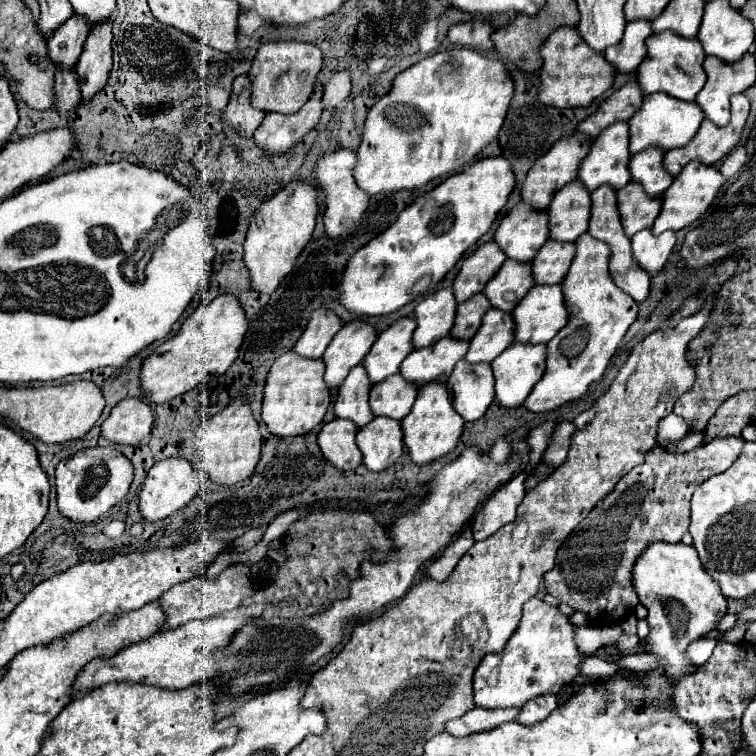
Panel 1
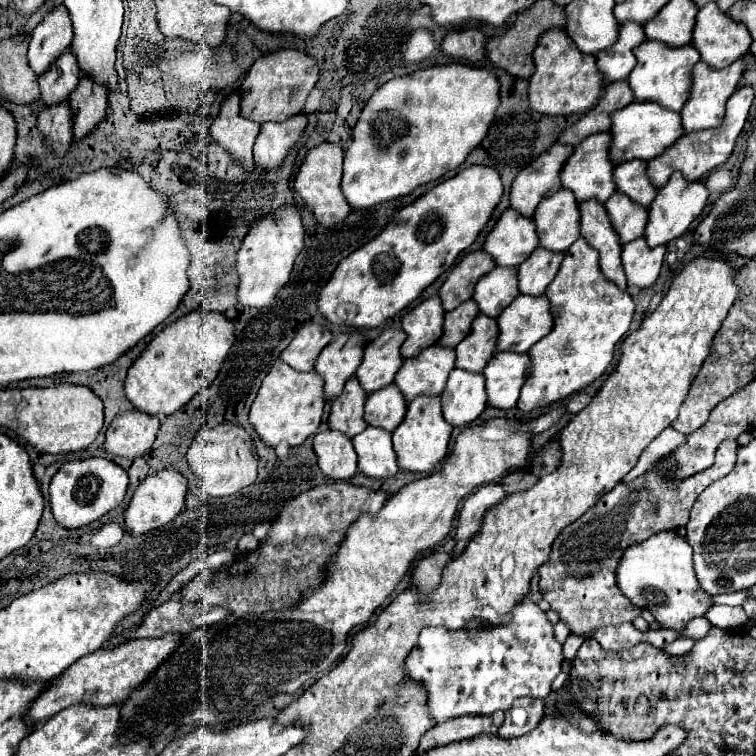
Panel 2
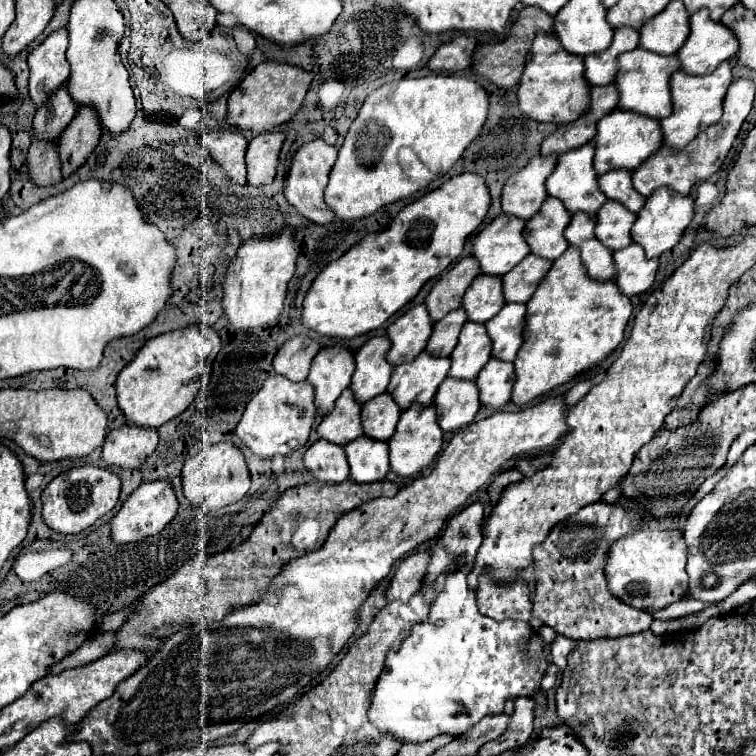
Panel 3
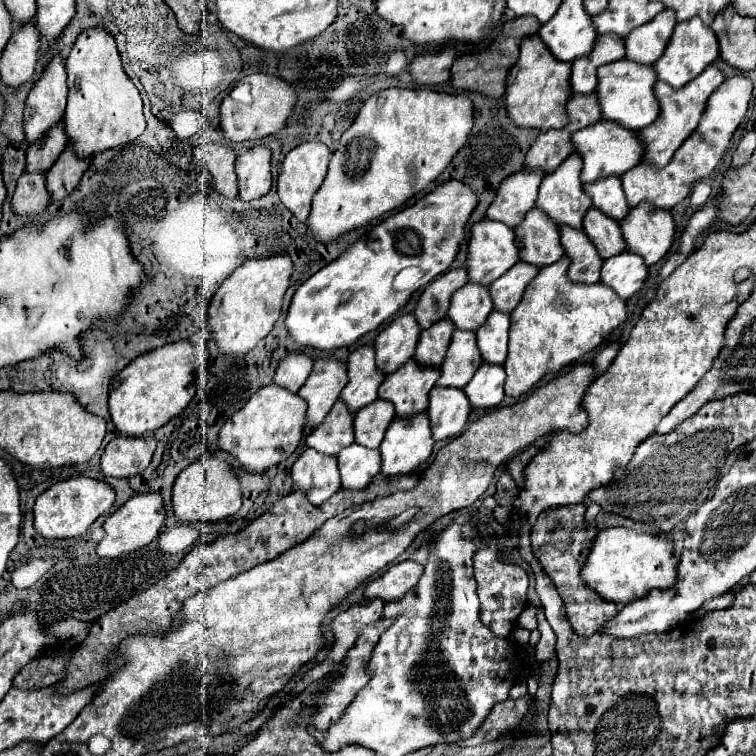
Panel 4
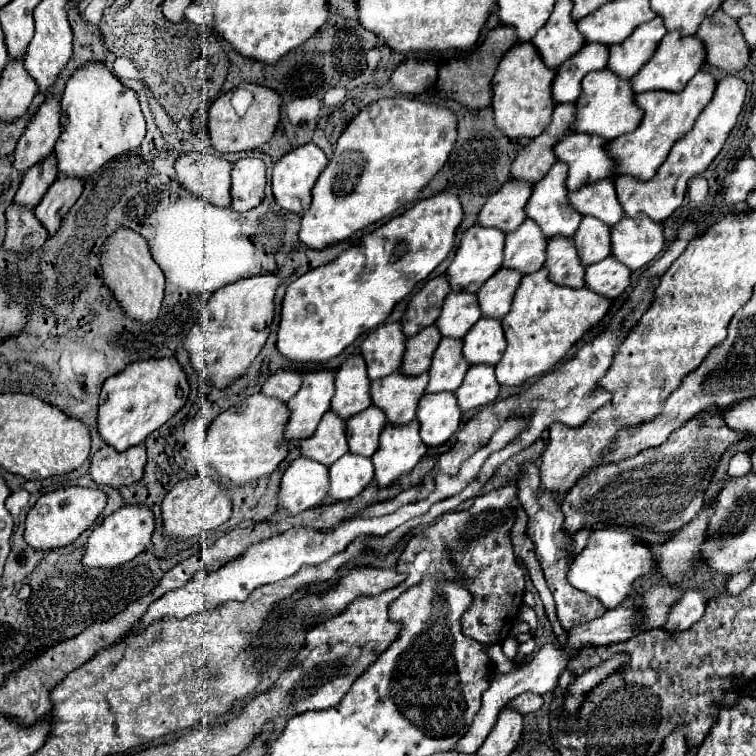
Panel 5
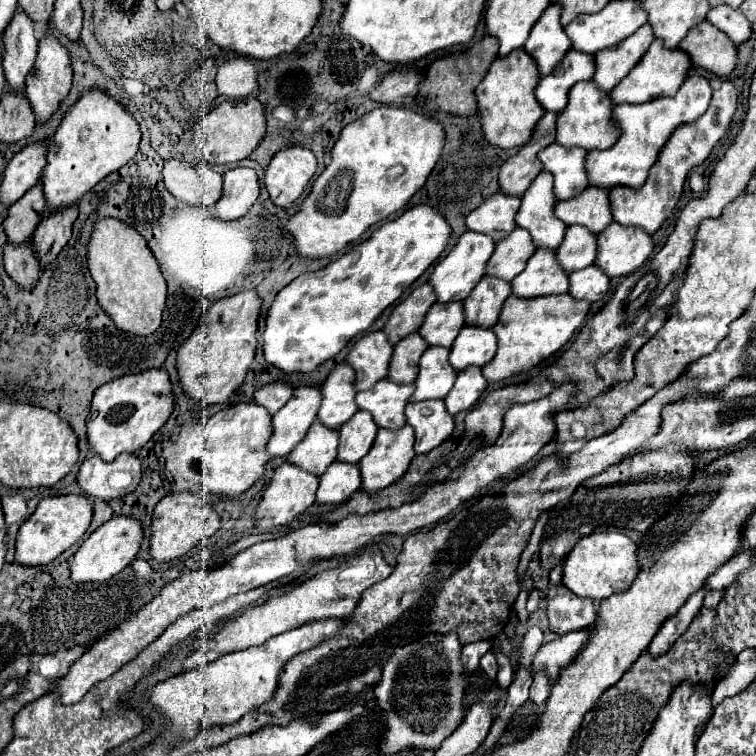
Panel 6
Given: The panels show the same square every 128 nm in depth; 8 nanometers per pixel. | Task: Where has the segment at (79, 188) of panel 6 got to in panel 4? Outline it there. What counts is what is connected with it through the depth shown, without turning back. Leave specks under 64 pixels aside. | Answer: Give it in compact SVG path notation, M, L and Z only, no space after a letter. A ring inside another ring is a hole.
M104 28L86 30L78 36L70 56L68 72L68 106L64 112L64 132L76 156L92 158L98 152L134 142L144 130L142 98L132 80L124 74L114 38Z

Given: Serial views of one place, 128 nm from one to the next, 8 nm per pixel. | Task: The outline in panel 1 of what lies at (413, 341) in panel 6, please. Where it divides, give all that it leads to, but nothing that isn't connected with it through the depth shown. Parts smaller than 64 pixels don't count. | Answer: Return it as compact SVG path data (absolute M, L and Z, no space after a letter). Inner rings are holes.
M476 294L464 304L458 304L456 320L454 320L454 328L450 330L450 336L454 340L470 340L480 328L480 320L488 308L490 308L490 302L486 300L484 294Z

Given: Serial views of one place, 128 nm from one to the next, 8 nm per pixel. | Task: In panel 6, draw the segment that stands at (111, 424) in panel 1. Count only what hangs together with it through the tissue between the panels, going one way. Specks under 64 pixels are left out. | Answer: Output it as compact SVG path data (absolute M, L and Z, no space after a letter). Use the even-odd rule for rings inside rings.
M94 454L84 460L76 480L86 496L110 502L136 490L140 484L140 460L136 454L124 454L104 464L102 458Z

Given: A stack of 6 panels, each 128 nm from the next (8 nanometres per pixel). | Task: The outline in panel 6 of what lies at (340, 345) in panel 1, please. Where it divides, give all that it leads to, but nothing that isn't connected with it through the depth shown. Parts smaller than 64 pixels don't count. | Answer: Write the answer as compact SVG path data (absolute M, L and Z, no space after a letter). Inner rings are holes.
M314 386L296 388L284 408L272 418L272 438L266 444L270 458L288 456L302 442L320 408L320 392Z

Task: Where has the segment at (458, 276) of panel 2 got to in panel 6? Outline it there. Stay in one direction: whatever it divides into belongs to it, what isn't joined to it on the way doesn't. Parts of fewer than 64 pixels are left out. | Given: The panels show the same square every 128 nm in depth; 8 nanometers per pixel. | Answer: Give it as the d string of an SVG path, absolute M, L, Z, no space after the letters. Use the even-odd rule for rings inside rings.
M424 284L412 290L410 296L404 302L400 302L388 318L388 324L386 324L388 342L394 346L404 336L416 332L422 326L424 314L432 304L434 304L434 290L430 284Z

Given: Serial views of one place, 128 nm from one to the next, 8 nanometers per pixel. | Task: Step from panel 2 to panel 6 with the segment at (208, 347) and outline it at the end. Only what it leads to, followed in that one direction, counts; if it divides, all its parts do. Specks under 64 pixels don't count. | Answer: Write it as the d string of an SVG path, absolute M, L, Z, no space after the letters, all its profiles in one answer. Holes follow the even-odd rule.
M148 370L140 374L122 376L100 386L90 404L86 420L88 444L104 462L112 462L124 452L138 452L168 420L174 400L170 398L170 380L164 370Z

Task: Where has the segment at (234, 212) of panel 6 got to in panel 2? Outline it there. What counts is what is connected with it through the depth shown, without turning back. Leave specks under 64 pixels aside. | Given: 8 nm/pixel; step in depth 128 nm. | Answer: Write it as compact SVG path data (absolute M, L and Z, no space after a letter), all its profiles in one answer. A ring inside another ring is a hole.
M296 114L284 122L268 122L262 124L260 136L254 144L254 164L258 170L272 170L278 168L288 150L298 142L306 126L306 116Z

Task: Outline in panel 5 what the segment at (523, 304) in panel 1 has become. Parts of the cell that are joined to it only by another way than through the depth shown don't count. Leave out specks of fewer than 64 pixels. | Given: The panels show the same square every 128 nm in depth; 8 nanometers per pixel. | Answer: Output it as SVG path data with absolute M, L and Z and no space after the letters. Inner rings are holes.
M480 318L462 338L462 356L468 364L496 364L506 350L500 320Z

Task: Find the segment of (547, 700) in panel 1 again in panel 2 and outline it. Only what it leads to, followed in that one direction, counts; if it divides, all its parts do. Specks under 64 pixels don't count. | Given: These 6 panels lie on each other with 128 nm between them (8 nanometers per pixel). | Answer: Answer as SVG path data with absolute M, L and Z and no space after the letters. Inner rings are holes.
M520 698L514 700L512 708L506 712L506 720L500 726L498 734L500 738L520 738L528 732L532 732L538 722L544 716L544 700L532 700L532 698Z

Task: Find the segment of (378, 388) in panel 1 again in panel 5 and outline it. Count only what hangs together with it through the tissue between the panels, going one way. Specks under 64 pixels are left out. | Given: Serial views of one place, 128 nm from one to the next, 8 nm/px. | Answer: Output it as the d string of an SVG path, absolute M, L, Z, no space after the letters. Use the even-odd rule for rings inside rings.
M374 406L366 408L364 412L358 412L356 416L352 416L352 420L346 420L346 438L350 452L366 458L372 456L378 448L378 436L384 426L384 412Z

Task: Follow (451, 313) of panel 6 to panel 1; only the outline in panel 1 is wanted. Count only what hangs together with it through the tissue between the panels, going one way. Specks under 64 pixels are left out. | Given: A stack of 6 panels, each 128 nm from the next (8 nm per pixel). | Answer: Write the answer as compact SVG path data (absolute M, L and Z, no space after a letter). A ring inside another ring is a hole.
M506 260L496 276L484 286L482 294L490 300L492 308L502 312L512 312L512 308L526 296L534 286L530 262Z

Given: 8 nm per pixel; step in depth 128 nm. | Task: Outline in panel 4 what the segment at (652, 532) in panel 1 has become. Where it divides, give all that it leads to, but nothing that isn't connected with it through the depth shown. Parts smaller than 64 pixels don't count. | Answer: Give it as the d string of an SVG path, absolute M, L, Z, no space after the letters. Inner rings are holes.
M570 504L570 506L556 506L550 510L544 510L544 514L538 516L536 524L530 530L530 540L532 540L532 550L534 556L540 560L544 572L552 578L558 594L562 596L564 608L566 608L566 618L570 626L574 628L576 634L580 636L592 636L602 622L610 620L616 616L620 606L602 600L598 594L594 594L578 576L588 550L592 546L592 540L596 538L594 526L584 532L584 504ZM529 604L522 611L518 618L518 625L529 631L532 631L537 628L537 618L536 618L536 606Z

